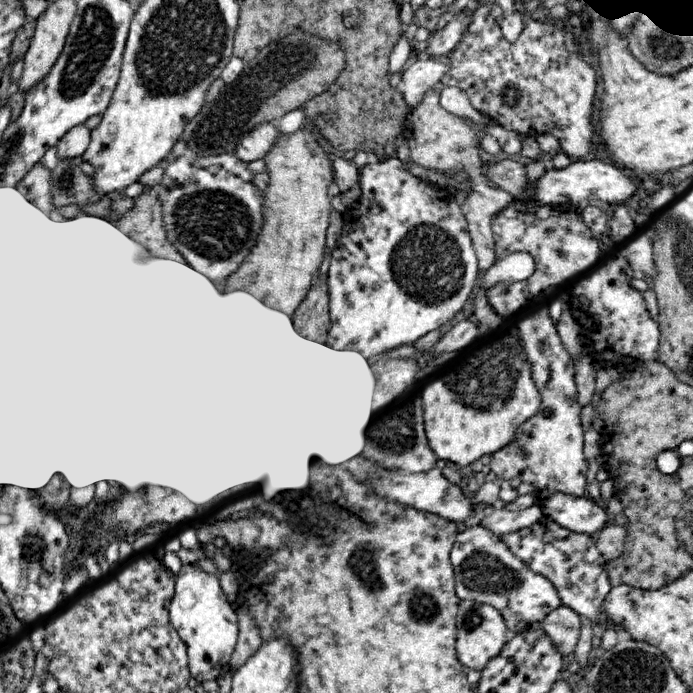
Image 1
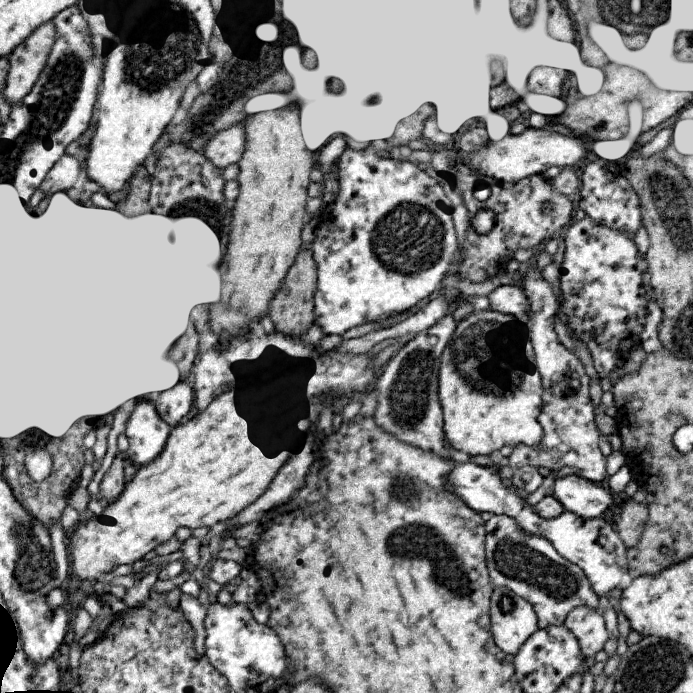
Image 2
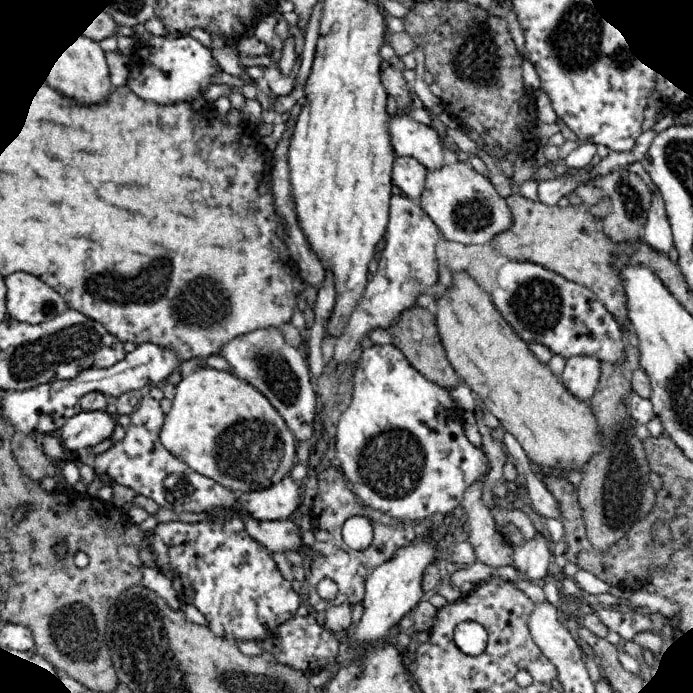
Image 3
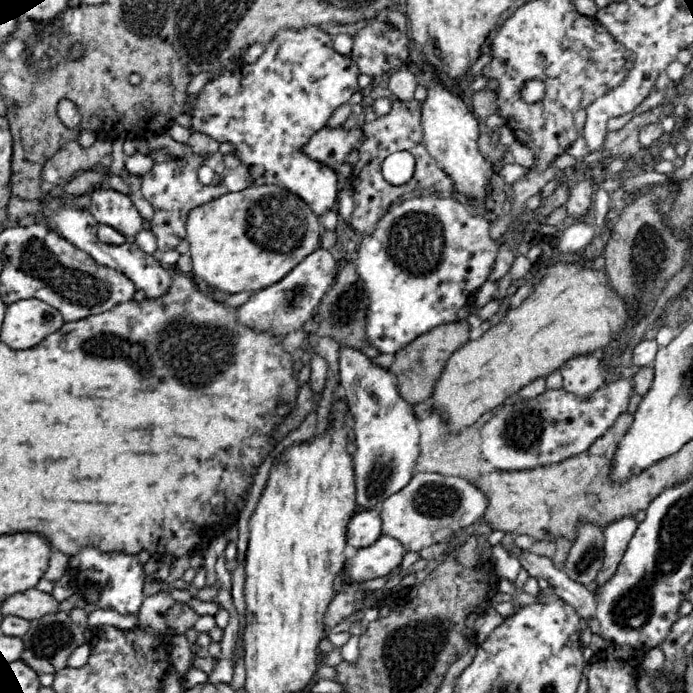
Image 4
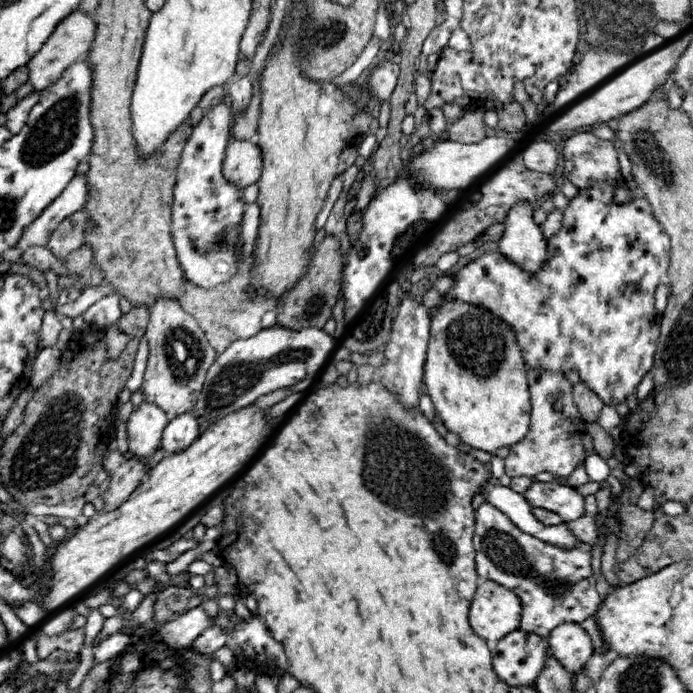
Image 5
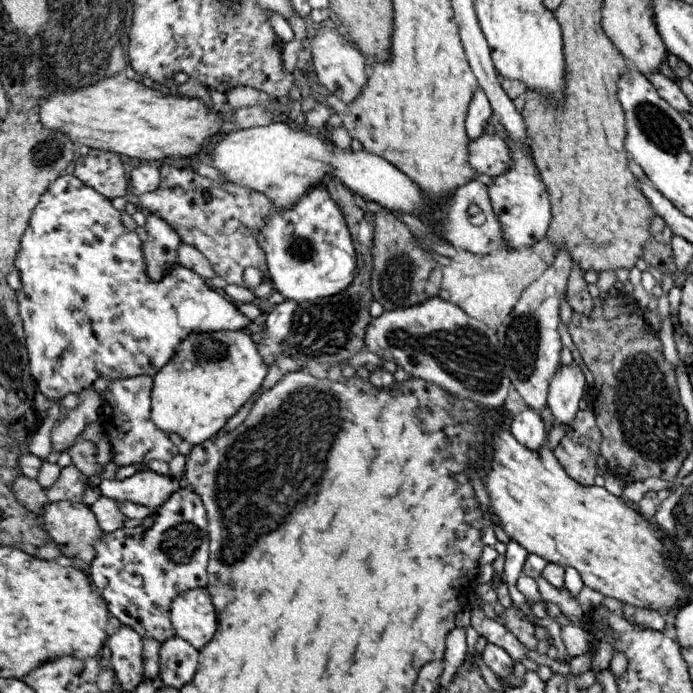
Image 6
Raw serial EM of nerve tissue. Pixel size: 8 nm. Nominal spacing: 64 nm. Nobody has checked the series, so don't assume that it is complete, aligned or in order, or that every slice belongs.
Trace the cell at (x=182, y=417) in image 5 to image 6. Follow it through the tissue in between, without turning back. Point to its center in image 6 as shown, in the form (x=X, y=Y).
(x=527, y=428)

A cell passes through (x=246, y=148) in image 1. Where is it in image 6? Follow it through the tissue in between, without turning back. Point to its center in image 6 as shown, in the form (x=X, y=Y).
(x=489, y=155)

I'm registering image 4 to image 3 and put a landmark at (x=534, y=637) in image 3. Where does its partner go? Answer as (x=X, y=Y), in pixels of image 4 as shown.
(x=594, y=106)

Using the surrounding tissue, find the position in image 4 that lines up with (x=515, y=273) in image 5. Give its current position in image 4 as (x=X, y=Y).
(x=316, y=163)

